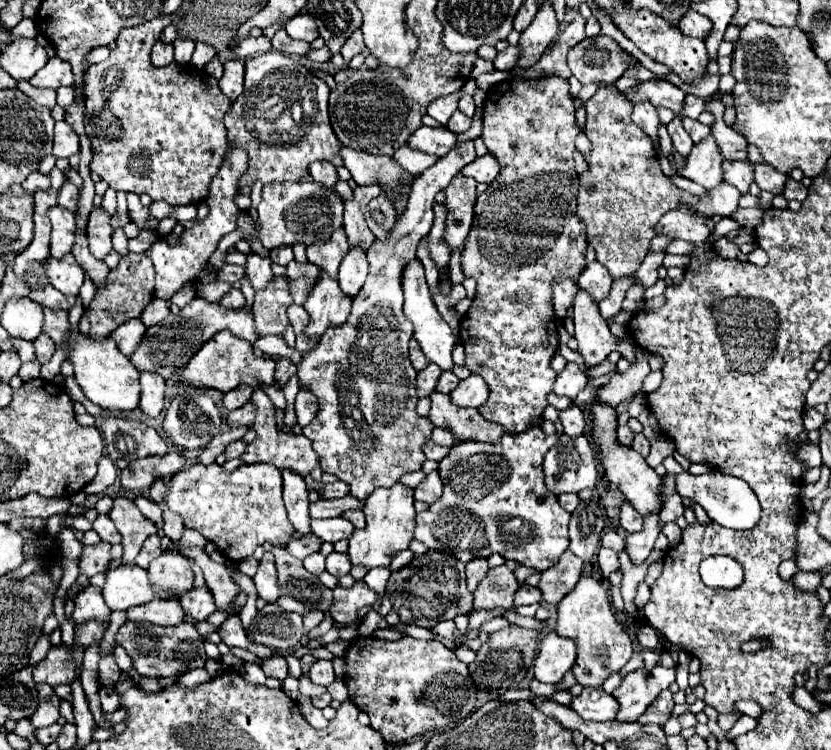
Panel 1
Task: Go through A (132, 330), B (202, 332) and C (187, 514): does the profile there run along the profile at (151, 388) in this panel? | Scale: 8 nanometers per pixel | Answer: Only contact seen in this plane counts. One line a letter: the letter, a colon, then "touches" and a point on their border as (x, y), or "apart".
A: apart
B: touches (154, 373)
C: apart

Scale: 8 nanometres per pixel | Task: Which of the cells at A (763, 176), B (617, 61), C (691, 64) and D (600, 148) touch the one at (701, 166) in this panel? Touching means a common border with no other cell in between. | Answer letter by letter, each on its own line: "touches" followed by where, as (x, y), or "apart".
A: apart
B: apart
C: apart
D: touches (661, 169)

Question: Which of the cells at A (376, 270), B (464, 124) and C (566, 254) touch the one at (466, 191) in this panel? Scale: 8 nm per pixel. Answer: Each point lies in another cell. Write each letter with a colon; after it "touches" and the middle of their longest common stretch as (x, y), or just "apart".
A: touches (450, 180)
B: apart
C: touches (472, 223)

